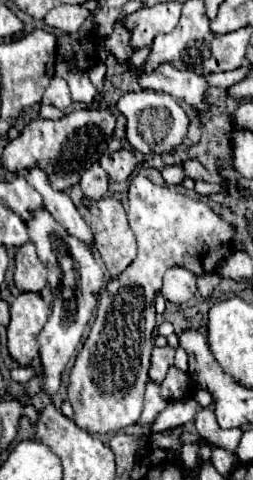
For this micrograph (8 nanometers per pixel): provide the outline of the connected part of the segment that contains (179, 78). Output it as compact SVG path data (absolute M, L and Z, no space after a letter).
M161 65L151 75L141 71L139 85L143 89L169 93L177 101L185 103L185 107L191 111L201 113L209 109L205 101L205 91L209 89L209 83L203 75L197 75L195 71L187 71L187 69L181 71L181 69L175 69L173 65Z

